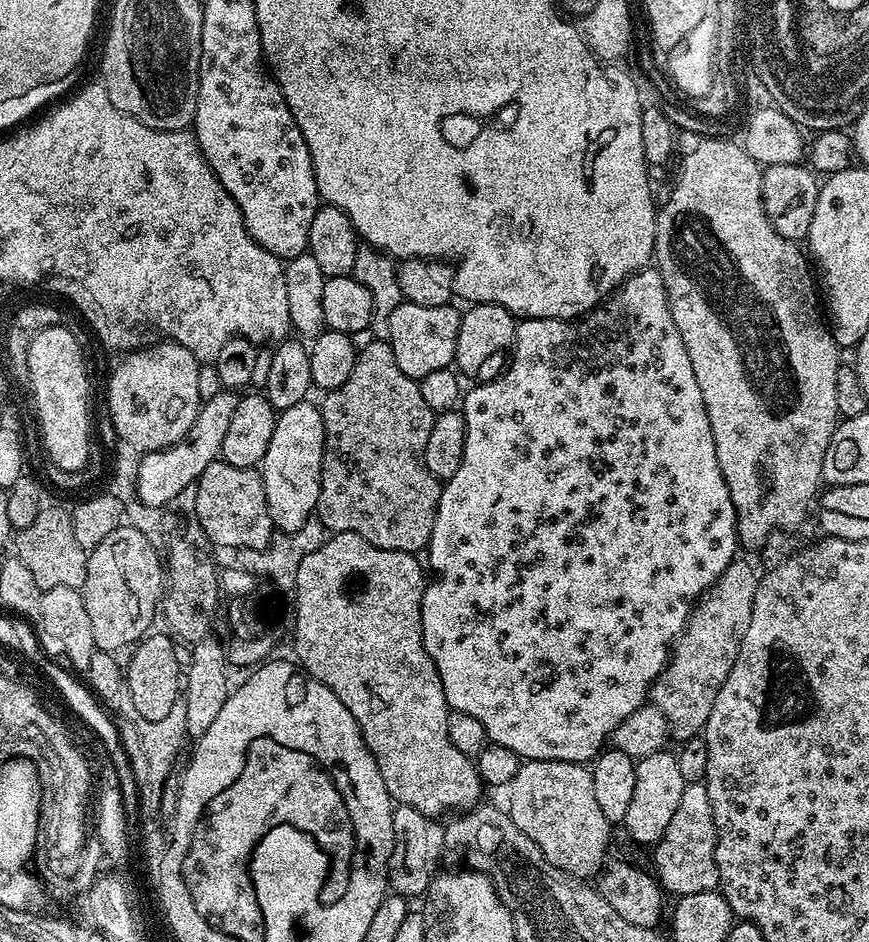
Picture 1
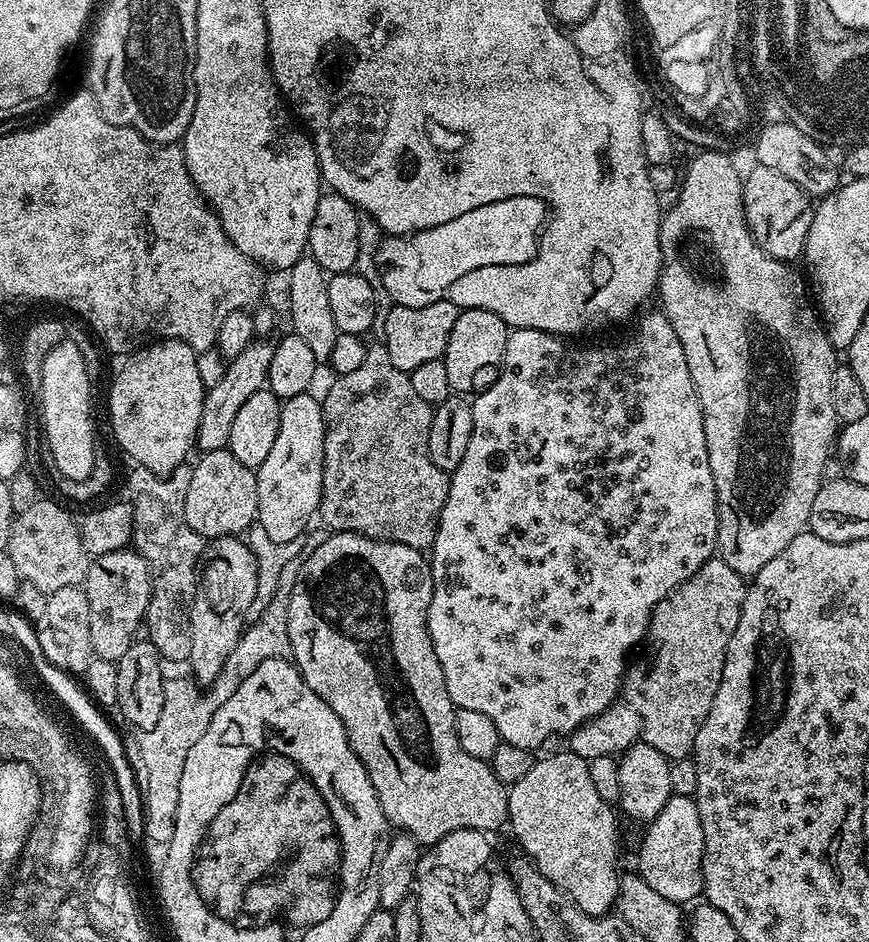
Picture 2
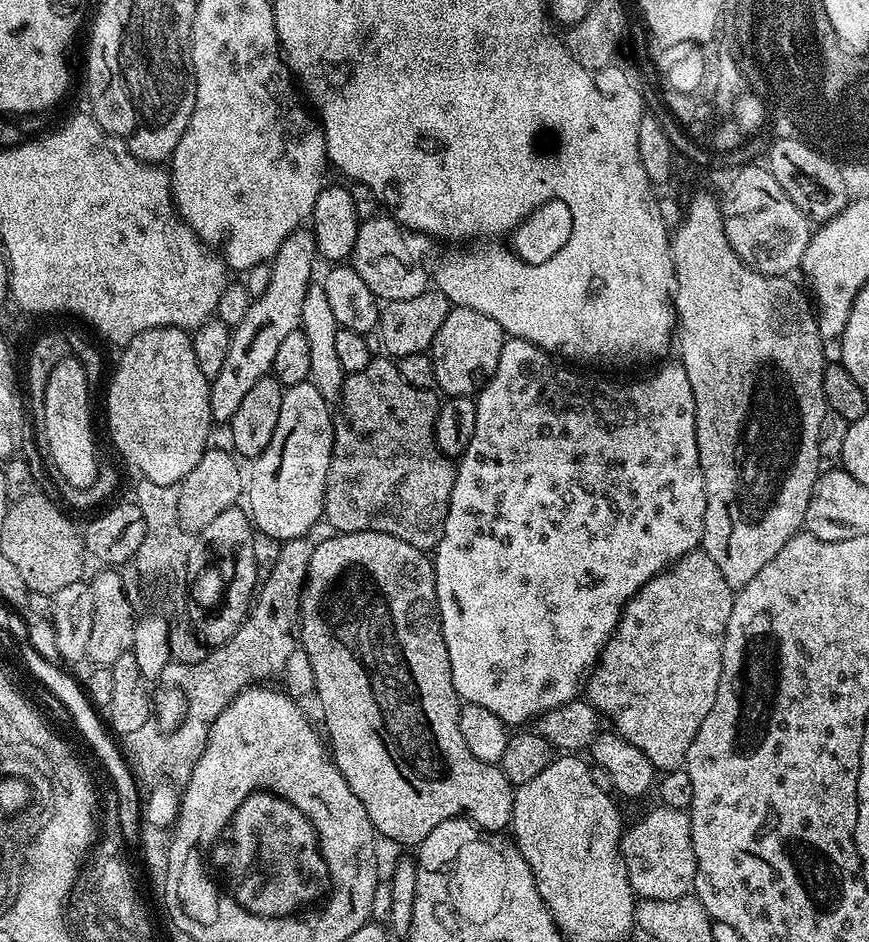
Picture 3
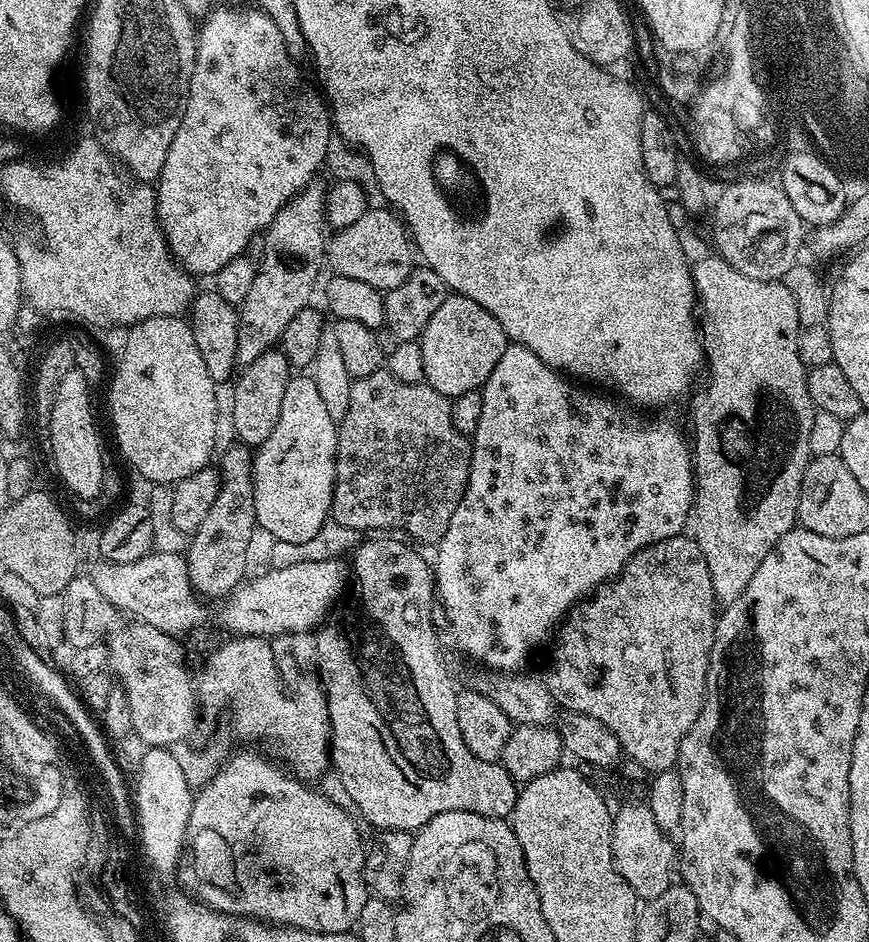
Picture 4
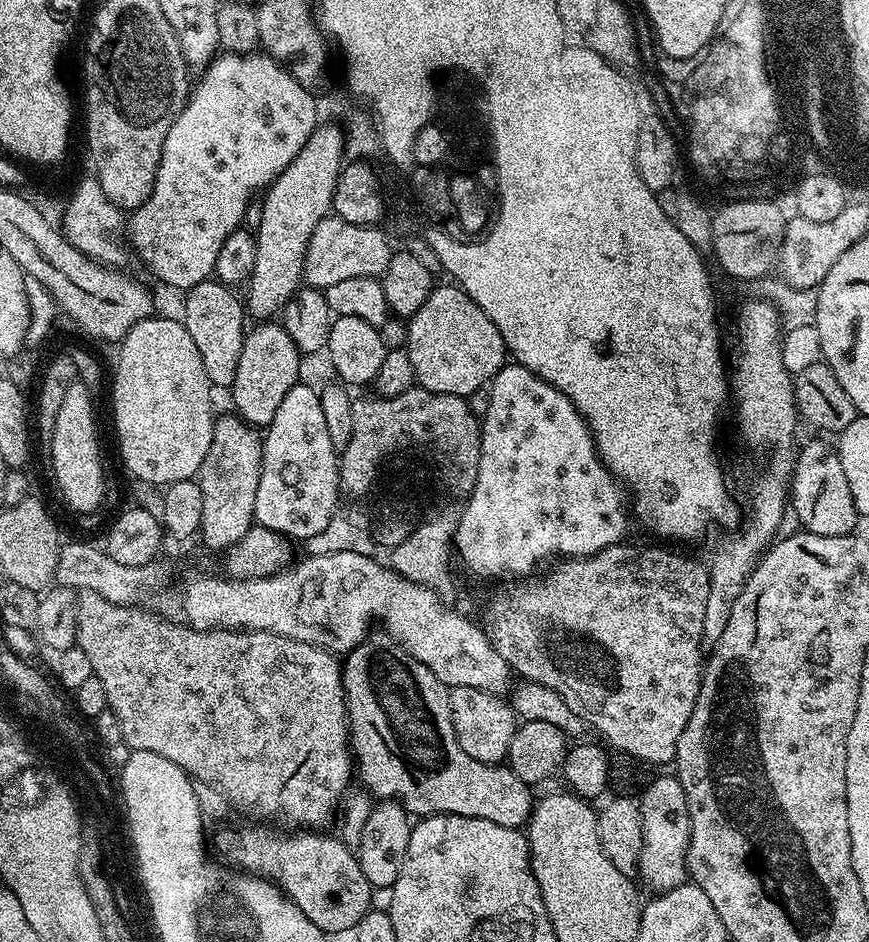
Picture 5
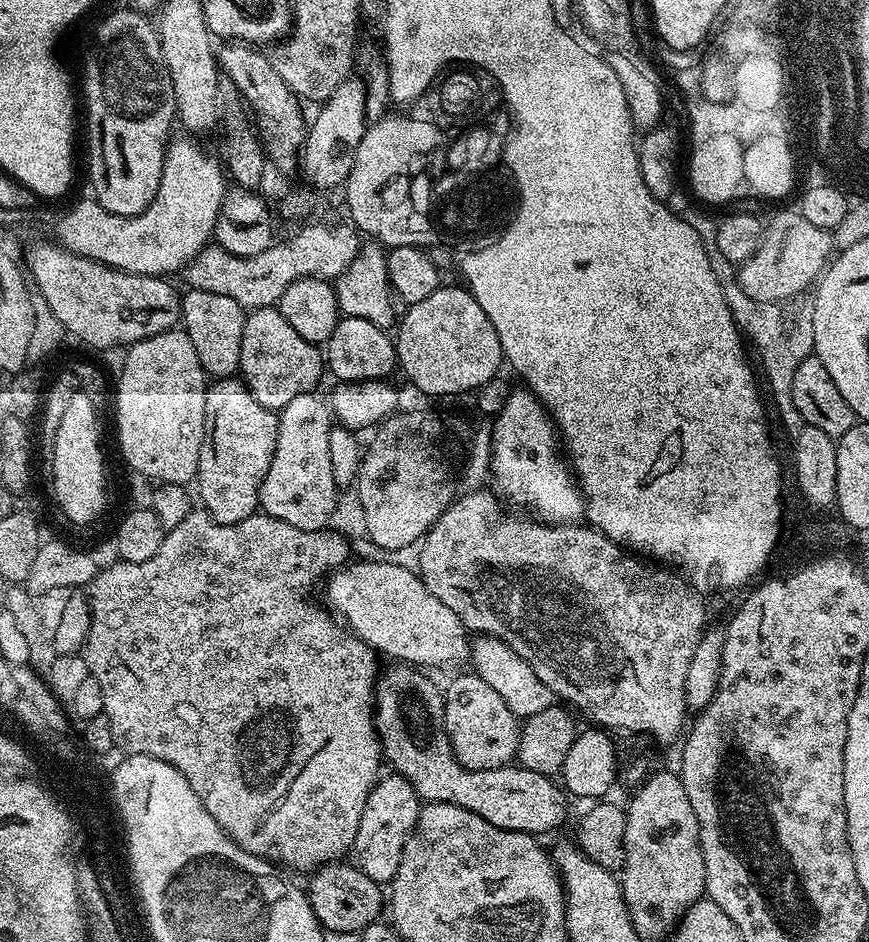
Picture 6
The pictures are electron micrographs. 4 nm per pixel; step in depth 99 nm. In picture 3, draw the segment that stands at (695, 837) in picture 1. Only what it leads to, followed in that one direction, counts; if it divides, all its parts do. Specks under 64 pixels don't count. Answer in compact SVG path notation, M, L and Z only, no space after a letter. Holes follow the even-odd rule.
M655 806L632 829L623 833L620 852L626 862L628 881L640 900L673 900L689 895L696 873L690 818L683 808Z

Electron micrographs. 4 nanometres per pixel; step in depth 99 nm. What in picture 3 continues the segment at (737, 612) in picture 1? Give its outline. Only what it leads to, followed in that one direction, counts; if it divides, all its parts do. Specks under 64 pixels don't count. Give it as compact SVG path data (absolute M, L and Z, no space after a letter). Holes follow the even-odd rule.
M702 550L687 552L681 560L673 560L663 572L650 578L650 582L646 582L646 586L642 586L642 590L638 590L628 599L628 603L624 606L624 613L616 623L614 635L609 638L608 645L600 652L600 658L596 661L596 666L586 681L588 703L596 708L601 717L606 718L607 723L609 720L613 724L609 725L623 740L638 746L638 750L642 750L642 754L646 754L646 758L650 758L650 762L661 773L674 772L684 768L684 759L690 750L690 742L694 742L694 734L698 734L702 722L706 722L706 714L710 714L710 706L714 706L714 698L718 698L718 682L722 678L722 646L726 638L726 626L730 622L733 599L734 590L726 582L726 578L722 578L722 570L718 570L718 566L714 566L714 558L710 558L710 554L706 554Z

